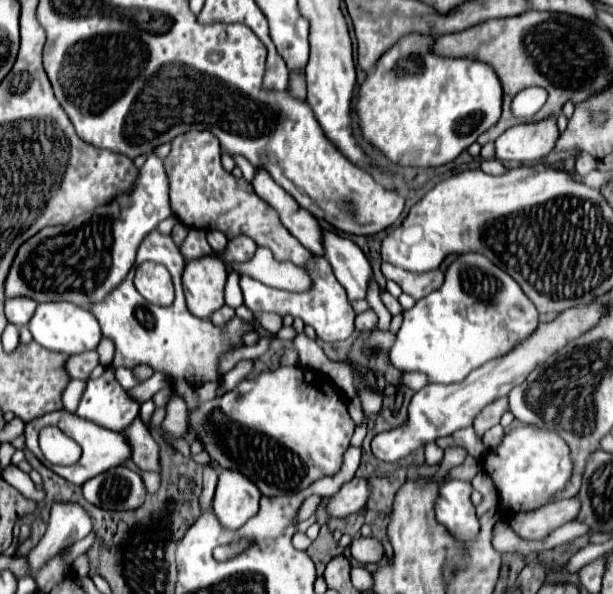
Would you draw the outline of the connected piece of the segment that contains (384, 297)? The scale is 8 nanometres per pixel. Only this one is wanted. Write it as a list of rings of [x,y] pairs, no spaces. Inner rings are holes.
[[[381,290],[381,302],[387,306],[387,310],[389,310],[393,316],[397,316],[399,312],[403,312],[403,308],[401,308],[399,300],[397,300],[397,298],[393,298],[387,290]]]

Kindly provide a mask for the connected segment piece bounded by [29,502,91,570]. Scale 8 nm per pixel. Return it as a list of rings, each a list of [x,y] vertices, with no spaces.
[[[53,502],[49,526],[43,540],[29,552],[29,564],[39,570],[47,558],[61,548],[85,538],[91,532],[91,518],[77,502]]]

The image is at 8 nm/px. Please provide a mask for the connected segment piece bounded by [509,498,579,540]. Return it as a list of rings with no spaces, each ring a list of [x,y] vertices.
[[[569,498],[555,502],[551,506],[543,506],[543,510],[515,514],[509,526],[525,540],[543,540],[561,524],[571,522],[577,516],[577,512],[579,512],[579,500]]]

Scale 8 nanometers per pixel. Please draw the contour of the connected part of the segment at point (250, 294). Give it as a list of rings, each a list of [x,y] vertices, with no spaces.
[[[313,258],[306,266],[306,272],[313,278],[313,288],[309,292],[283,292],[271,286],[261,284],[259,280],[253,280],[249,276],[241,276],[241,290],[245,304],[253,312],[275,312],[279,316],[291,314],[295,318],[303,318],[305,324],[311,324],[317,332],[317,338],[323,342],[337,342],[337,340],[347,340],[353,334],[353,320],[355,312],[351,310],[351,304],[347,302],[347,294],[343,294],[343,286],[335,280],[331,266],[325,258]]]

